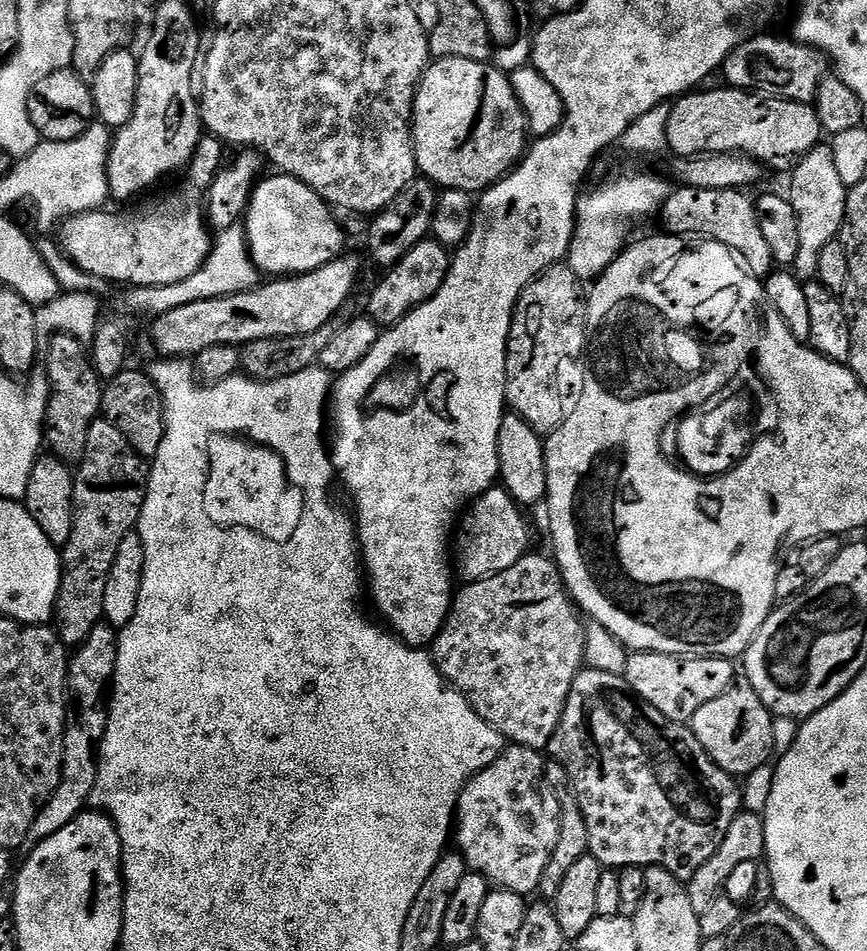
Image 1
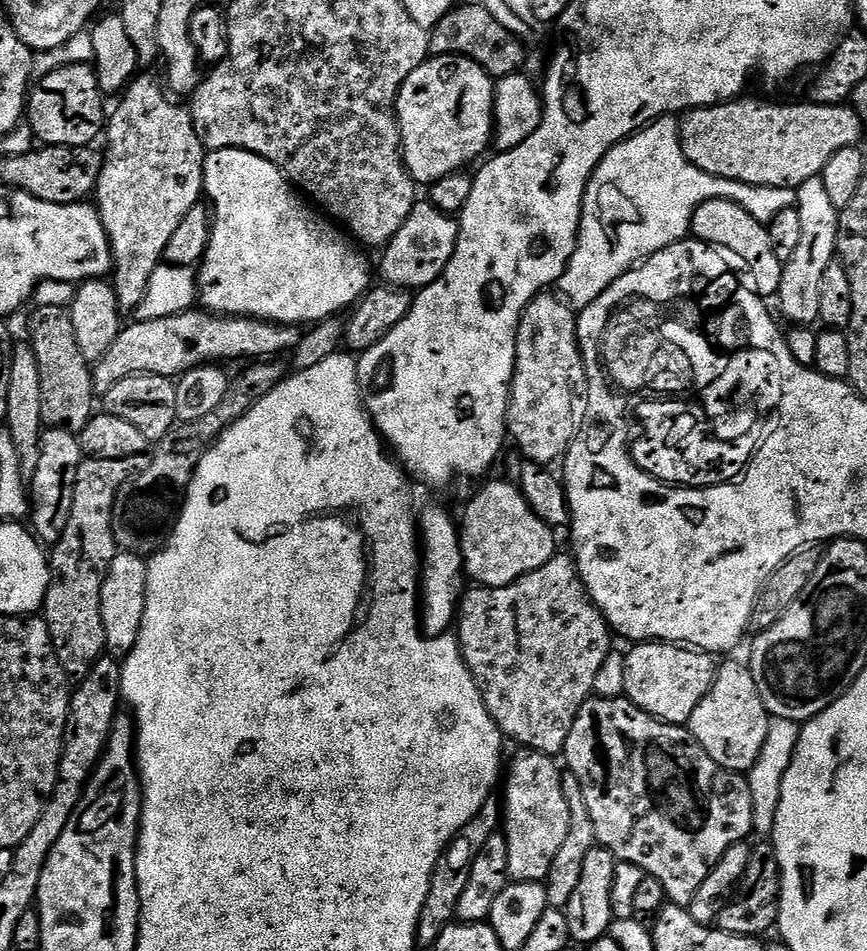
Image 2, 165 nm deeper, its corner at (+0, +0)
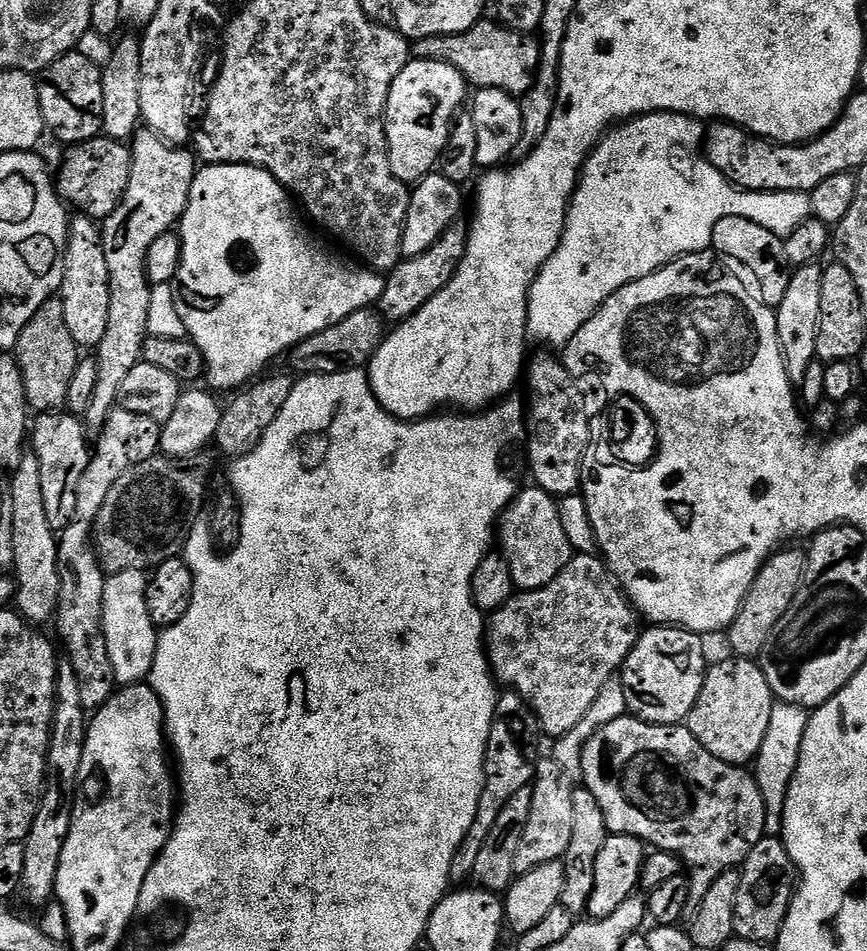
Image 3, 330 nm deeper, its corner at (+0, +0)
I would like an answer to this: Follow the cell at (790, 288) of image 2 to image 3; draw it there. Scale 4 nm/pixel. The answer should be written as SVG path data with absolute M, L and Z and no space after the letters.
M819 263L807 264L792 272L790 286L786 286L786 298L775 309L776 329L780 353L786 366L786 374L793 385L800 385L806 378L806 369L817 363L816 343L818 342L818 318L822 314L822 274L824 268Z

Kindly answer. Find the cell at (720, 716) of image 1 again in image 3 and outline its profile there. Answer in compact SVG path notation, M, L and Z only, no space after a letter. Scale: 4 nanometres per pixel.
M731 658L732 660L720 660L711 665L704 673L704 685L702 694L698 694L698 702L694 702L694 710L690 710L686 727L692 731L694 738L714 758L718 758L727 764L748 766L755 761L769 729L770 716L774 697L770 690L770 682L766 682L766 674L761 670L759 663L752 658Z

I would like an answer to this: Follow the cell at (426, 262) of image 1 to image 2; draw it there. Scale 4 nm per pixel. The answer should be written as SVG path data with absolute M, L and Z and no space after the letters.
M427 198L417 199L406 222L402 222L402 230L398 230L379 253L379 279L381 276L384 279L381 281L389 288L419 290L430 286L444 275L450 258L454 258L459 233L460 222L455 215L438 210Z

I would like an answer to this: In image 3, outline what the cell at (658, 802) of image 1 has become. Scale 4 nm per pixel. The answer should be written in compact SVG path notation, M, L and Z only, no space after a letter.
M631 714L614 718L614 722L602 726L584 744L581 760L583 787L588 788L598 806L602 806L609 833L633 836L653 849L672 852L685 869L690 870L690 902L686 902L685 917L696 916L698 910L702 910L702 901L710 886L714 886L722 874L739 869L754 846L765 837L764 804L756 777L743 767L714 758L686 726L648 724Z

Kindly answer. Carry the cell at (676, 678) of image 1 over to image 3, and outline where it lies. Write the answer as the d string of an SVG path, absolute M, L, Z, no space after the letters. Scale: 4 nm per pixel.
M652 626L641 631L634 650L624 659L619 680L626 690L628 711L648 724L683 725L688 719L698 694L702 694L704 673L710 660L704 657L704 644L699 635L686 628Z

